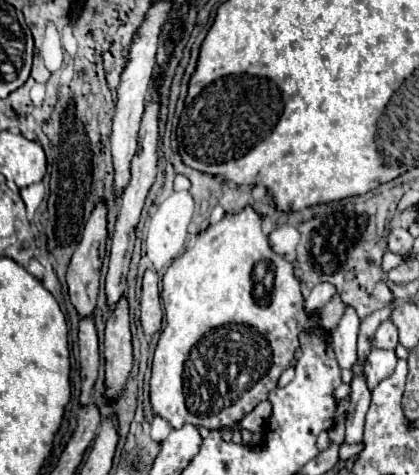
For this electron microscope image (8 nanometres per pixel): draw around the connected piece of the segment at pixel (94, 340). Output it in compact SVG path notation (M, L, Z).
M82 317L80 319L80 377L82 377L82 395L80 403L88 405L94 381L98 377L98 363L100 363L100 351L98 351L98 335L96 335L96 325L92 317Z

